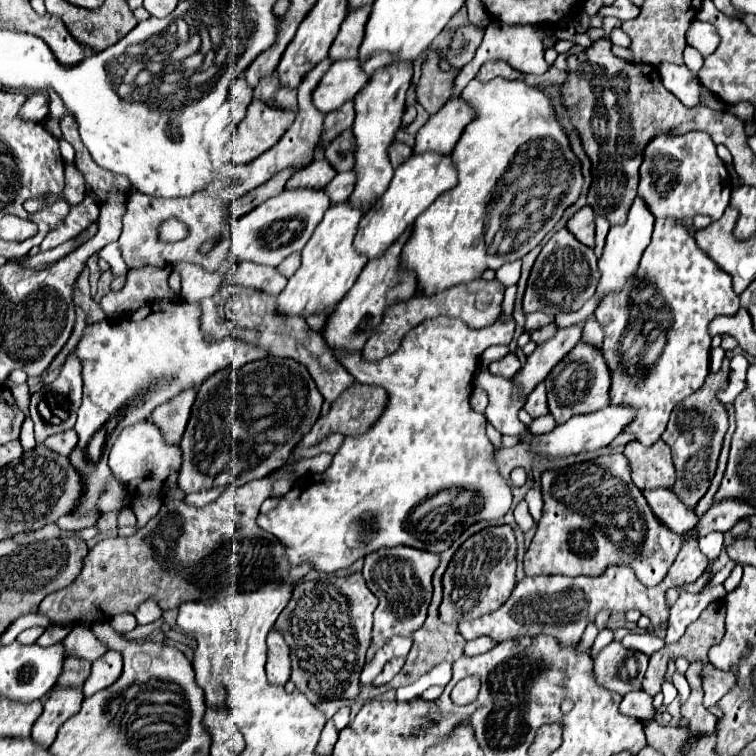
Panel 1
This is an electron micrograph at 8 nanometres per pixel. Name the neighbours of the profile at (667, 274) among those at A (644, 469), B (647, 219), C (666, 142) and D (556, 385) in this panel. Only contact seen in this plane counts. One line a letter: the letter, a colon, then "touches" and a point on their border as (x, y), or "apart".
A: touches (648, 445)
B: touches (638, 263)
C: touches (669, 217)
D: touches (609, 375)

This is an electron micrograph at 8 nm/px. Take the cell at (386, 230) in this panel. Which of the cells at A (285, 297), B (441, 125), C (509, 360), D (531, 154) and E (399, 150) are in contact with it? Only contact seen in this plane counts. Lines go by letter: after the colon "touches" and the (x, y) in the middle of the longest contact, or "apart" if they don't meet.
A: touches (353, 240)
B: touches (431, 152)
C: apart
D: touches (441, 192)
E: touches (404, 161)

